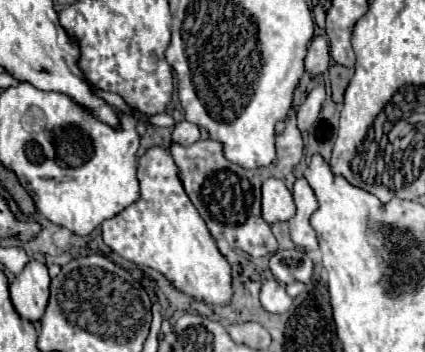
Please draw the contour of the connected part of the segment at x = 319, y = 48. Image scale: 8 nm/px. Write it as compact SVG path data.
M323 36L313 38L309 52L307 52L307 60L305 60L305 70L307 74L311 74L311 78L317 78L319 74L327 72L331 64L331 56L329 56L329 44Z

